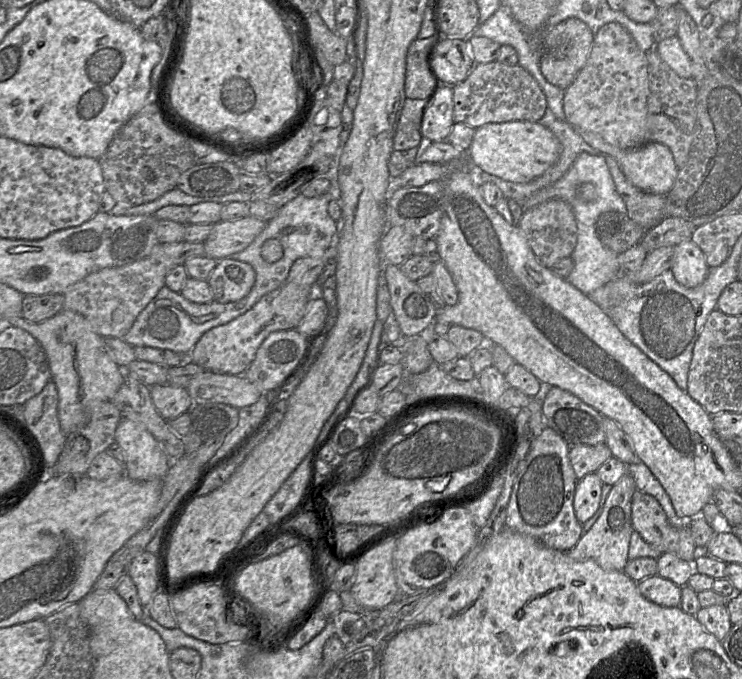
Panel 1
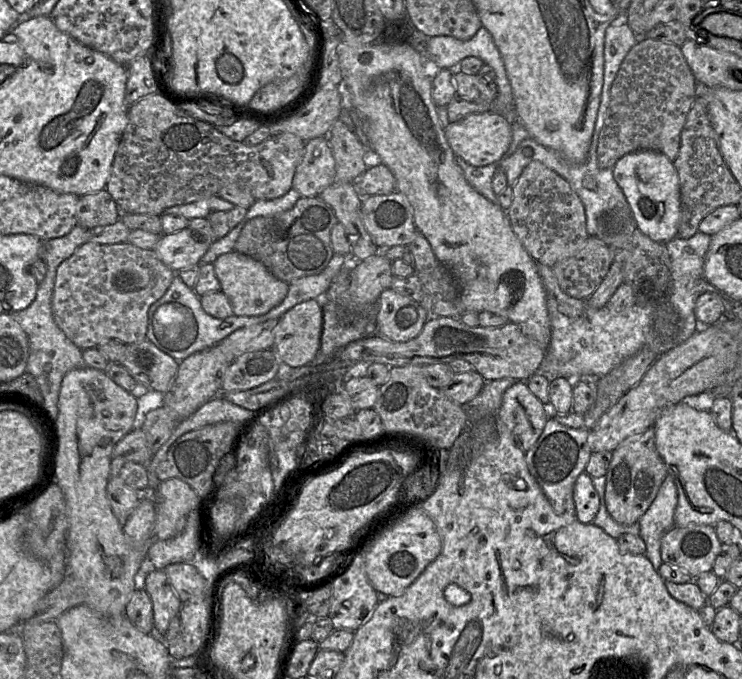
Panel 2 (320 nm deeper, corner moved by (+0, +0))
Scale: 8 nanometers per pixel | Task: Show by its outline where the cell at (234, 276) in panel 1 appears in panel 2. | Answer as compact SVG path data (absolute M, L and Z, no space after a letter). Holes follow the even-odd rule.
M237 251L220 255L214 262L214 271L221 291L229 299L236 316L259 316L282 303L288 293L288 283L276 278L260 261Z

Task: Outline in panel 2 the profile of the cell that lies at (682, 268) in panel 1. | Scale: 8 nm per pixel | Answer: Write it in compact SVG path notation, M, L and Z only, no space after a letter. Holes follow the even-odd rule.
M637 150L616 162L613 176L626 197L637 228L642 233L665 244L678 235L681 193L679 176L673 161L659 151Z

